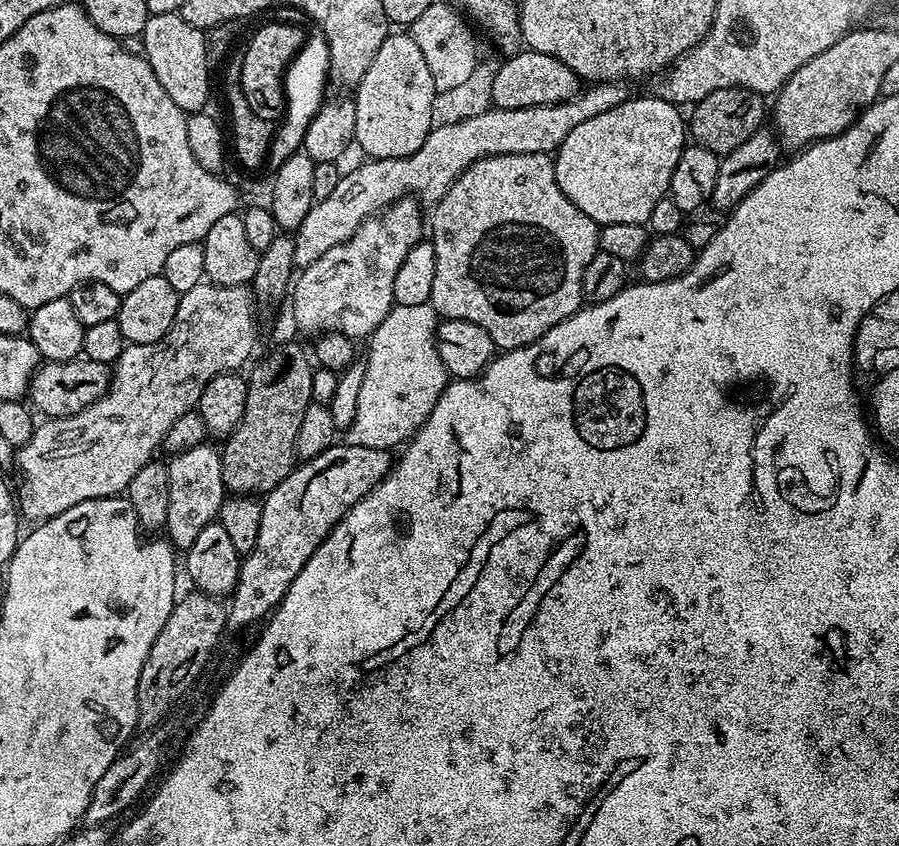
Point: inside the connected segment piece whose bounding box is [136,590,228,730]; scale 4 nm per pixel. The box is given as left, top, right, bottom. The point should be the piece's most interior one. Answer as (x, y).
(181, 651)

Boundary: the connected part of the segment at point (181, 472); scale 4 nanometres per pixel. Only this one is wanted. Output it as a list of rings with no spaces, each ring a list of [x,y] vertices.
[[[205,442],[190,450],[181,450],[167,461],[170,474],[170,514],[166,514],[166,536],[177,549],[186,550],[198,538],[202,526],[213,523],[226,499],[222,482],[220,453]]]

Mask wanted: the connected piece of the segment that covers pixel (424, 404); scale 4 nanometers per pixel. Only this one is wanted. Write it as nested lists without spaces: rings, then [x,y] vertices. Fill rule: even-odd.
[[[431,303],[422,306],[396,304],[372,331],[367,341],[366,378],[362,378],[354,422],[346,429],[347,443],[396,450],[411,440],[422,422],[426,422],[444,387],[450,383],[436,345],[437,323]]]

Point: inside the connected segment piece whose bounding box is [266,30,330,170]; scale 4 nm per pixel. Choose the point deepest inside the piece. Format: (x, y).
(304, 80)

